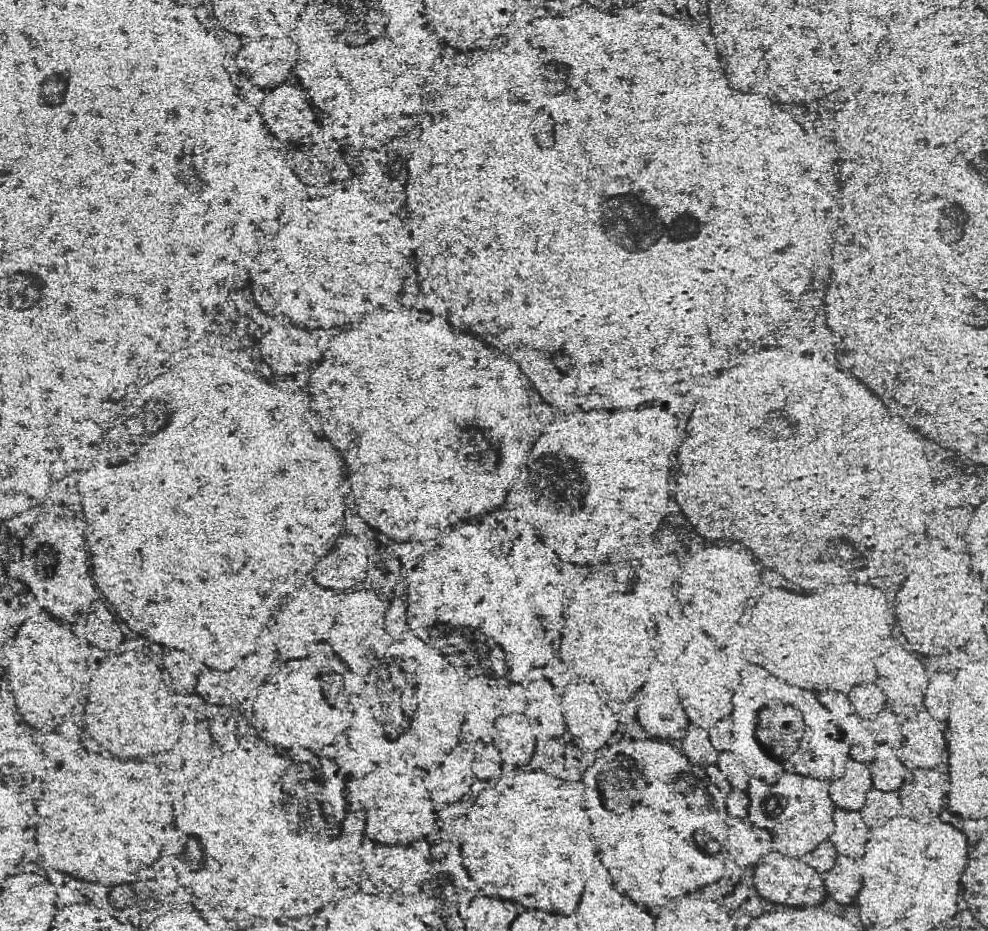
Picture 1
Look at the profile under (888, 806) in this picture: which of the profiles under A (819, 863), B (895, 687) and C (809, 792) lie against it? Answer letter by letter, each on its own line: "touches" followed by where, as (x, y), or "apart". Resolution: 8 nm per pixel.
A: apart
B: apart
C: apart

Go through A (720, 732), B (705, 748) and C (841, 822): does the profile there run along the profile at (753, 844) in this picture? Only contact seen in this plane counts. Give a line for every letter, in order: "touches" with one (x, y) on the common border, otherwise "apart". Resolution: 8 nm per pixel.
A: apart
B: apart
C: apart

